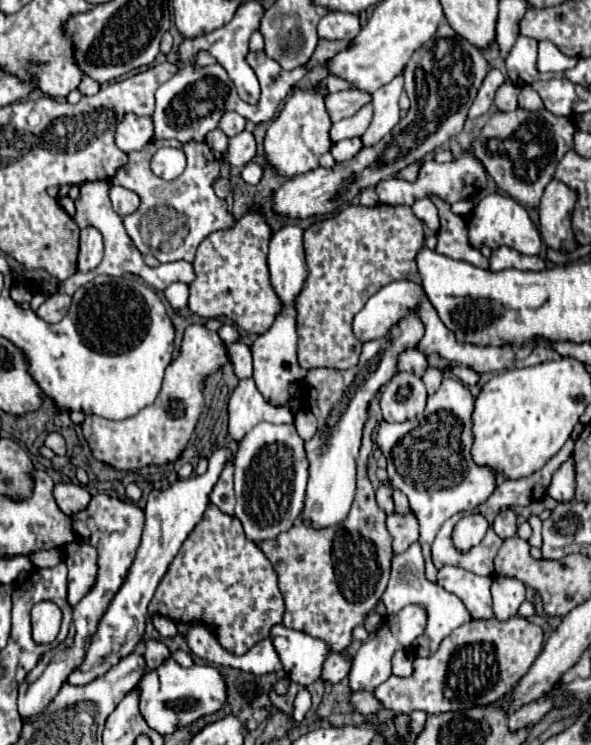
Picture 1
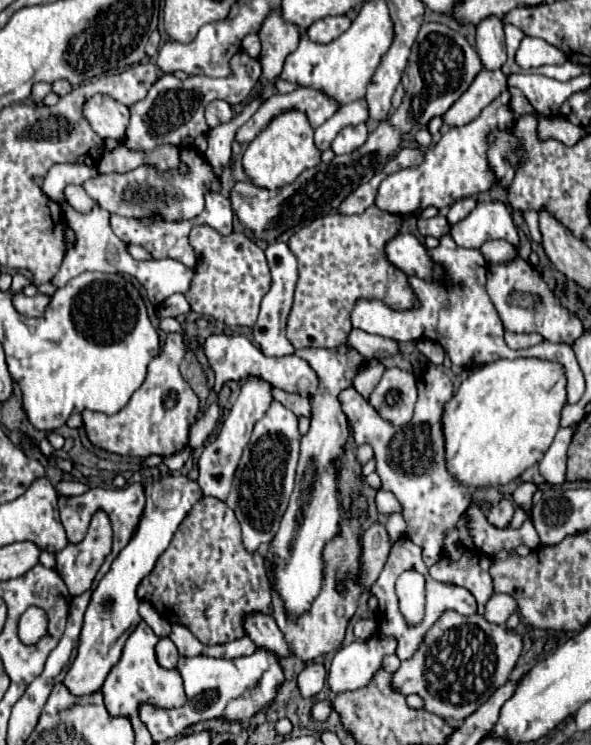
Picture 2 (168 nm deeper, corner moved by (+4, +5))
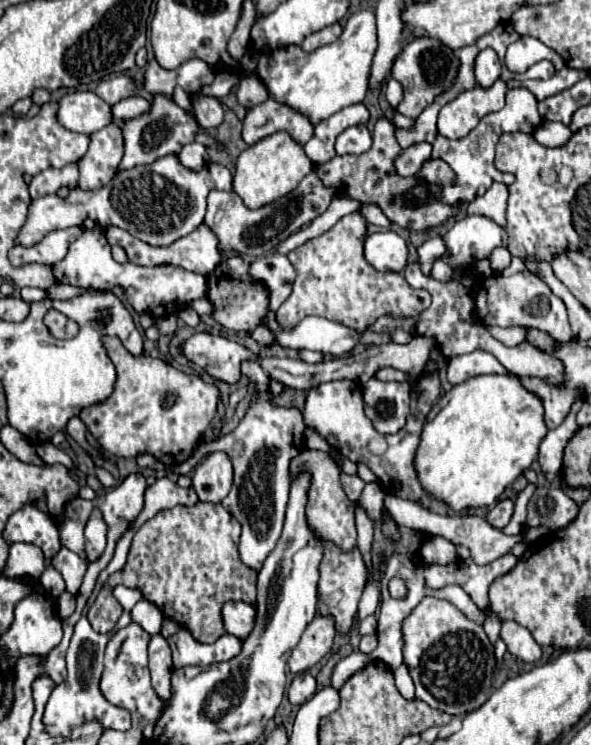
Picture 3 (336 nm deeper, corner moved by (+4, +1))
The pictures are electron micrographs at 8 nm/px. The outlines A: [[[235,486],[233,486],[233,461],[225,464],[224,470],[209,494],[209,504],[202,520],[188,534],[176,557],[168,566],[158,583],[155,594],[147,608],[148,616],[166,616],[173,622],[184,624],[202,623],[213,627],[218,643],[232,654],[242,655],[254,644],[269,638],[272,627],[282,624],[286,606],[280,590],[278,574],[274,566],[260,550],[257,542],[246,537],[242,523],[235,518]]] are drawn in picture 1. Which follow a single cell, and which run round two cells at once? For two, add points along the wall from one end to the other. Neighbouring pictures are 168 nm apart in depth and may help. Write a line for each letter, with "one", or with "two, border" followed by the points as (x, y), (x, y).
A: two, border (209, 503), (211, 502), (225, 513), (234, 516)

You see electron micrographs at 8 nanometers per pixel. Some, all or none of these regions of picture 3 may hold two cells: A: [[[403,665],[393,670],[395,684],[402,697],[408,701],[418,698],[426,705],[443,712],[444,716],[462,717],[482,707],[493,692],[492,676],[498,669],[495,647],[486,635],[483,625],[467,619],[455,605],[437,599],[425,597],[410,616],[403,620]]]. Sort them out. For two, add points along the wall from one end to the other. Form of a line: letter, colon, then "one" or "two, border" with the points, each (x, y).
A: two, border (403, 663), (414, 685), (416, 697)

